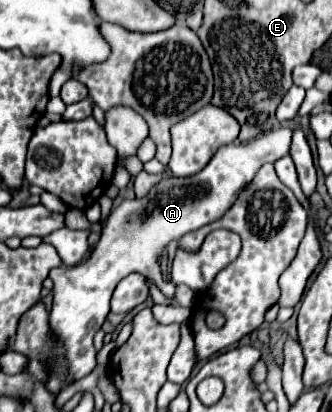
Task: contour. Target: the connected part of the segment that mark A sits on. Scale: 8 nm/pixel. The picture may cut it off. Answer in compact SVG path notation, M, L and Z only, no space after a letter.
M277 128L239 146L221 146L201 172L187 178L163 178L149 190L145 198L125 198L117 208L113 208L87 262L71 268L59 266L51 270L49 278L55 286L49 328L65 352L65 374L69 374L65 380L69 380L69 384L95 370L97 350L93 346L93 338L111 310L109 300L115 286L133 272L161 284L163 276L159 262L167 244L179 240L187 232L219 220L235 204L239 192L253 180L257 170L265 162L275 162L285 156L289 152L289 144L291 130Z

